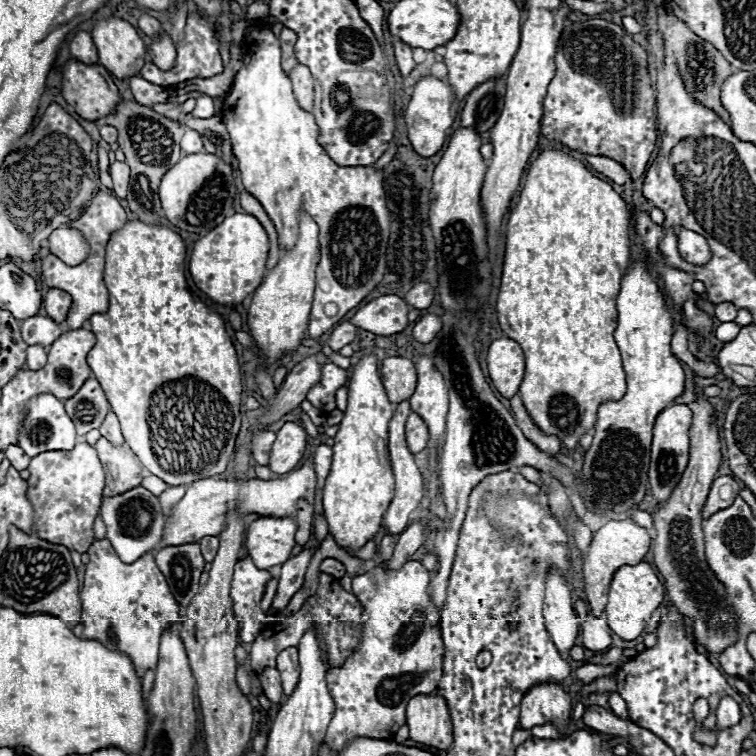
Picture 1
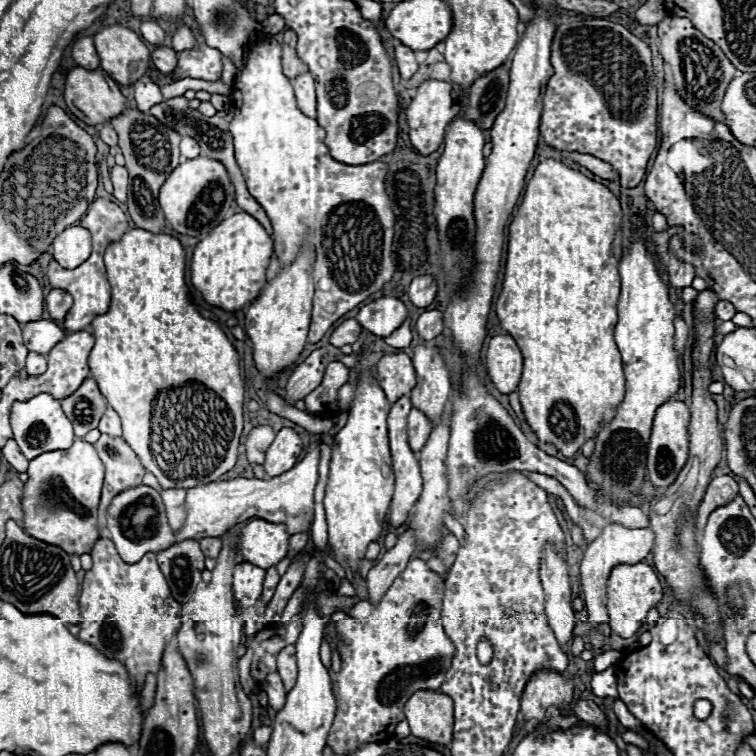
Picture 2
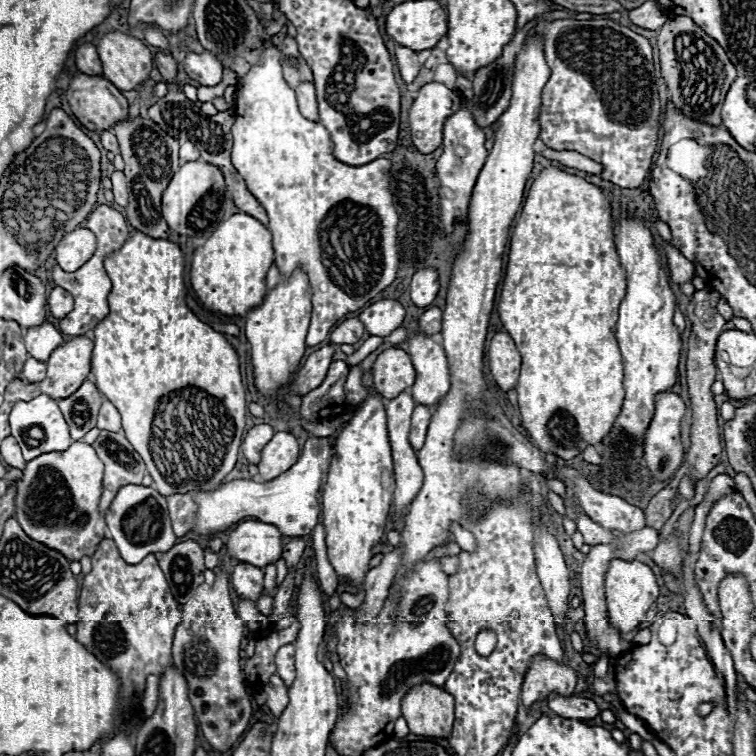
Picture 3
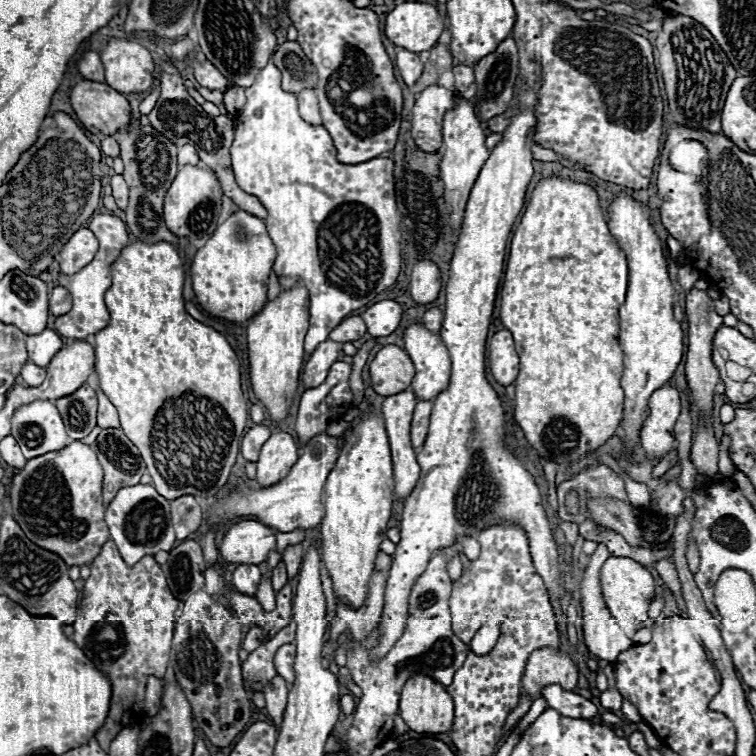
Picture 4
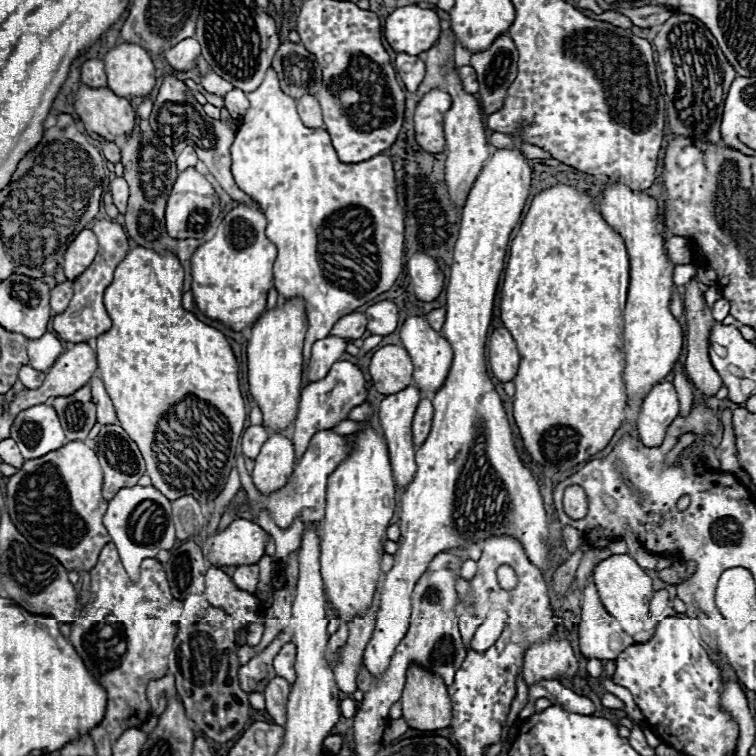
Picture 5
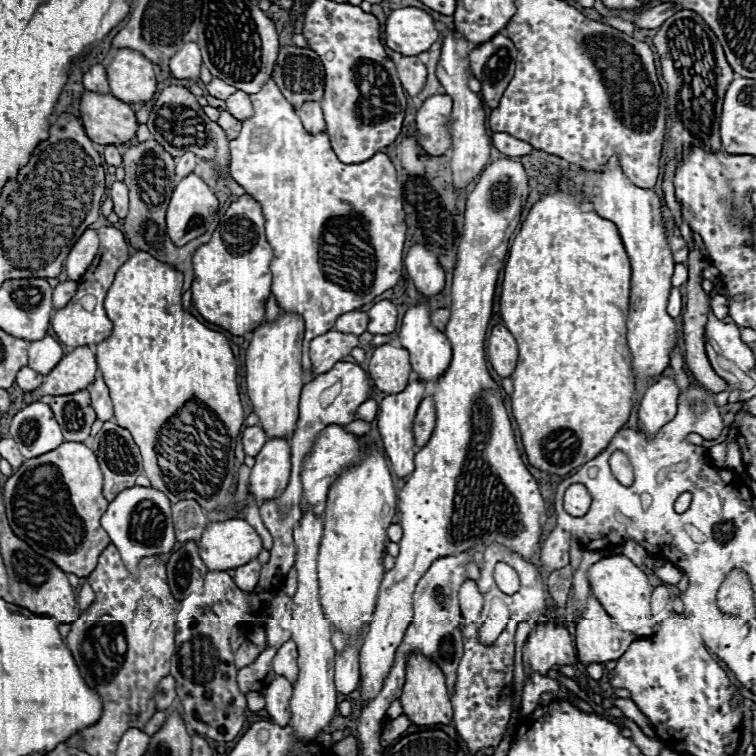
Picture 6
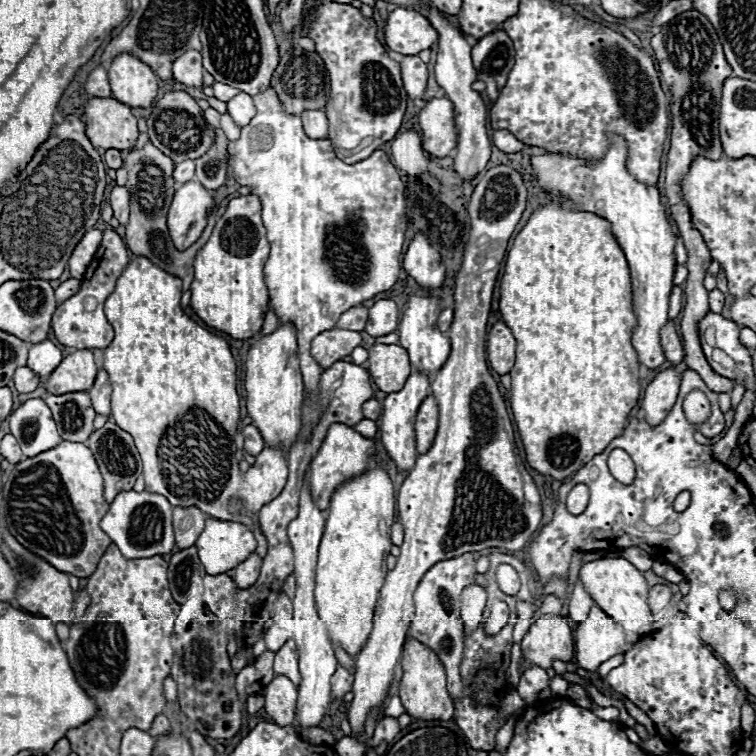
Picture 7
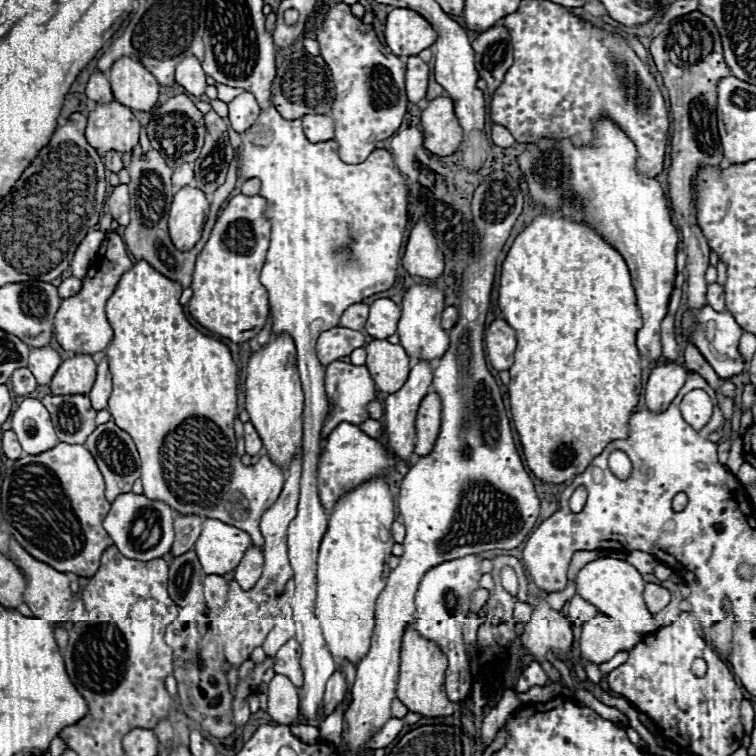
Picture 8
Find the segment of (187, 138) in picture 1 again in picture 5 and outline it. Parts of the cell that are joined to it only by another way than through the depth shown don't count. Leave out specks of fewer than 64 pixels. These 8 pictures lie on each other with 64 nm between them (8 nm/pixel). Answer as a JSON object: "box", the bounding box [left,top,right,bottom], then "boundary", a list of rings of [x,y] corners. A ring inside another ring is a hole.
{"box":[176,148,198,172],"boundary":[[[184,148],[184,150],[180,152],[178,160],[176,160],[178,172],[184,172],[186,168],[190,168],[190,166],[196,166],[196,162],[198,162],[198,156],[196,156],[194,148]]]}

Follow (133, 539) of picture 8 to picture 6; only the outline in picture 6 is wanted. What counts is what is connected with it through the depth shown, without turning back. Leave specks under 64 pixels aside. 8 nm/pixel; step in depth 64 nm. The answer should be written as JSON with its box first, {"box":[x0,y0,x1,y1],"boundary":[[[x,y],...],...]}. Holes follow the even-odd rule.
{"box":[102,488,174,570],"boundary":[[[126,488],[122,490],[108,506],[106,514],[102,516],[102,528],[112,538],[112,544],[120,550],[124,564],[130,570],[136,570],[136,564],[146,556],[166,554],[174,548],[174,528],[172,528],[172,514],[170,514],[170,500],[154,488]]]}

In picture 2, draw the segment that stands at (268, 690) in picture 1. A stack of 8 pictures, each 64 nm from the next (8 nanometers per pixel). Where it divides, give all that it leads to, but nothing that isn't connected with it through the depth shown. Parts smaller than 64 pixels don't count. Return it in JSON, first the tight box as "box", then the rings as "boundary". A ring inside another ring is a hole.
{"box":[264,672,286,712],"boundary":[[[272,672],[272,674],[266,676],[264,690],[266,690],[266,694],[268,694],[270,706],[272,706],[276,712],[280,712],[280,710],[284,708],[284,704],[286,704],[286,690],[284,690],[284,684],[282,684],[282,680],[280,680],[280,676],[278,676],[276,672]]]}

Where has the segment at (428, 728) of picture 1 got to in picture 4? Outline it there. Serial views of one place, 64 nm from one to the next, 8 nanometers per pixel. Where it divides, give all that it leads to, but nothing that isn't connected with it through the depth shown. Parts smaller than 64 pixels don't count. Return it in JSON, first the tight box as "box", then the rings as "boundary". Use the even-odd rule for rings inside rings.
{"box":[400,674,454,735],"boundary":[[[414,674],[402,690],[400,714],[410,730],[437,735],[452,728],[454,704],[442,684],[430,676]]]}

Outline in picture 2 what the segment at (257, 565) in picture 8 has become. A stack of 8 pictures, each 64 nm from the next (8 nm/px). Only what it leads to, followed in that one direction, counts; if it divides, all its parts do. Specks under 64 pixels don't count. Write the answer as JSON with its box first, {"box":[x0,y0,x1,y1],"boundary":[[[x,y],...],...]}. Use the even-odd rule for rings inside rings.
{"box":[234,562,264,610],"boundary":[[[242,562],[234,566],[234,598],[240,610],[254,608],[254,604],[260,600],[262,594],[262,582],[264,582],[264,568],[258,568],[250,562]]]}

